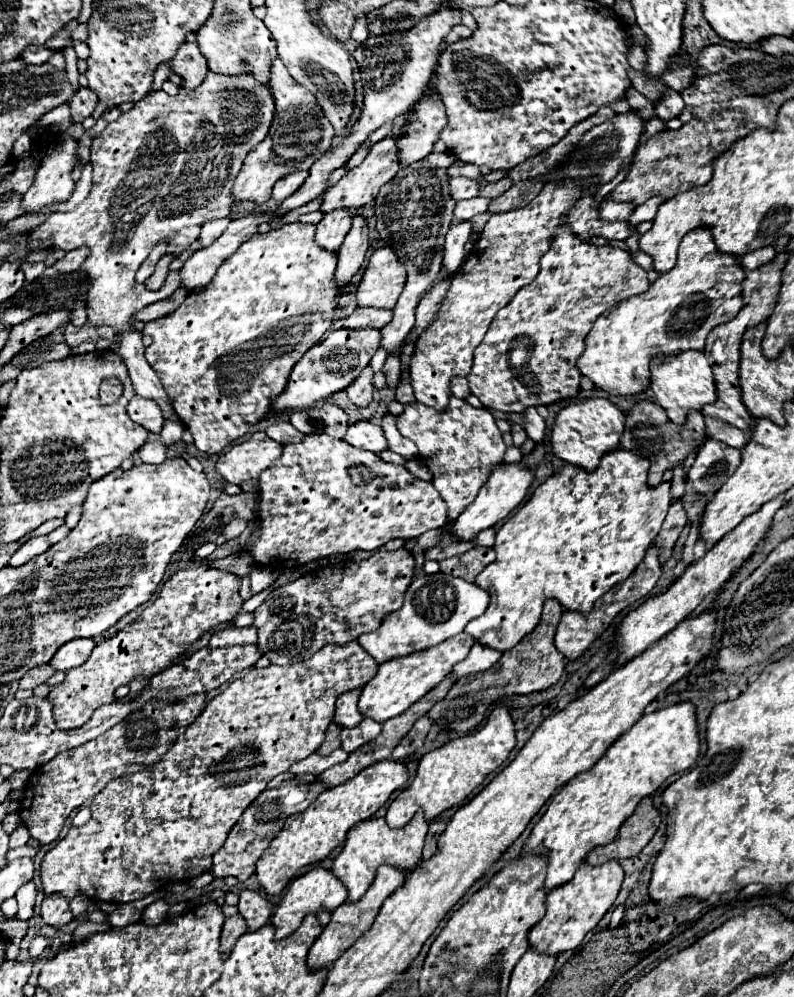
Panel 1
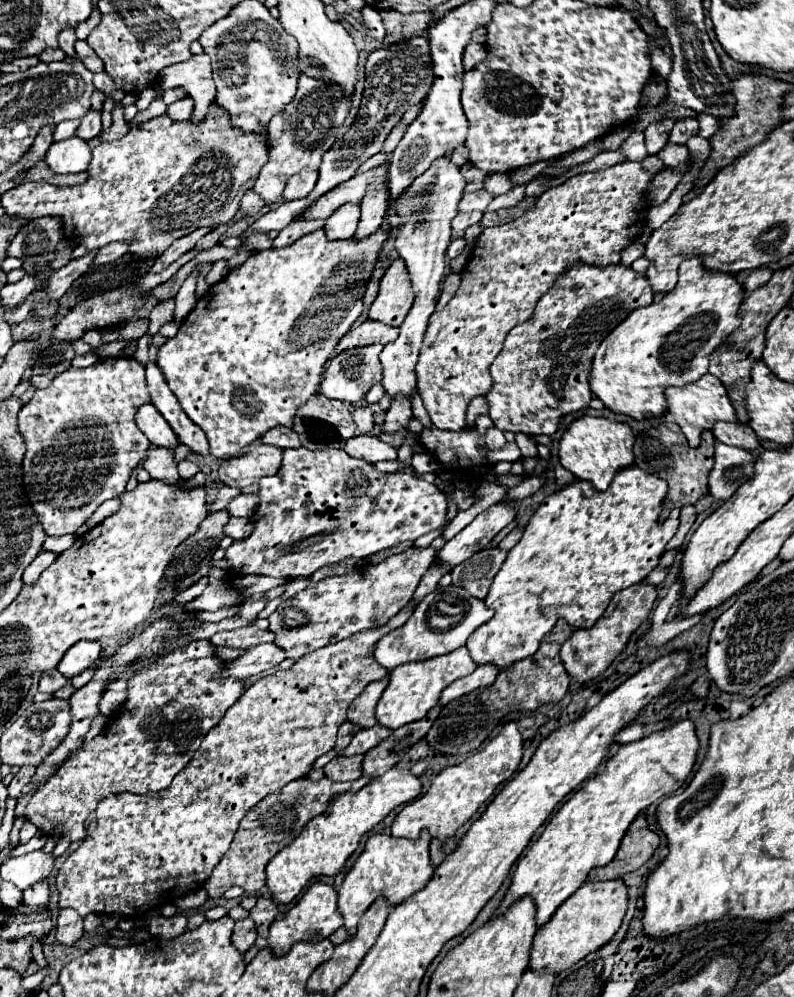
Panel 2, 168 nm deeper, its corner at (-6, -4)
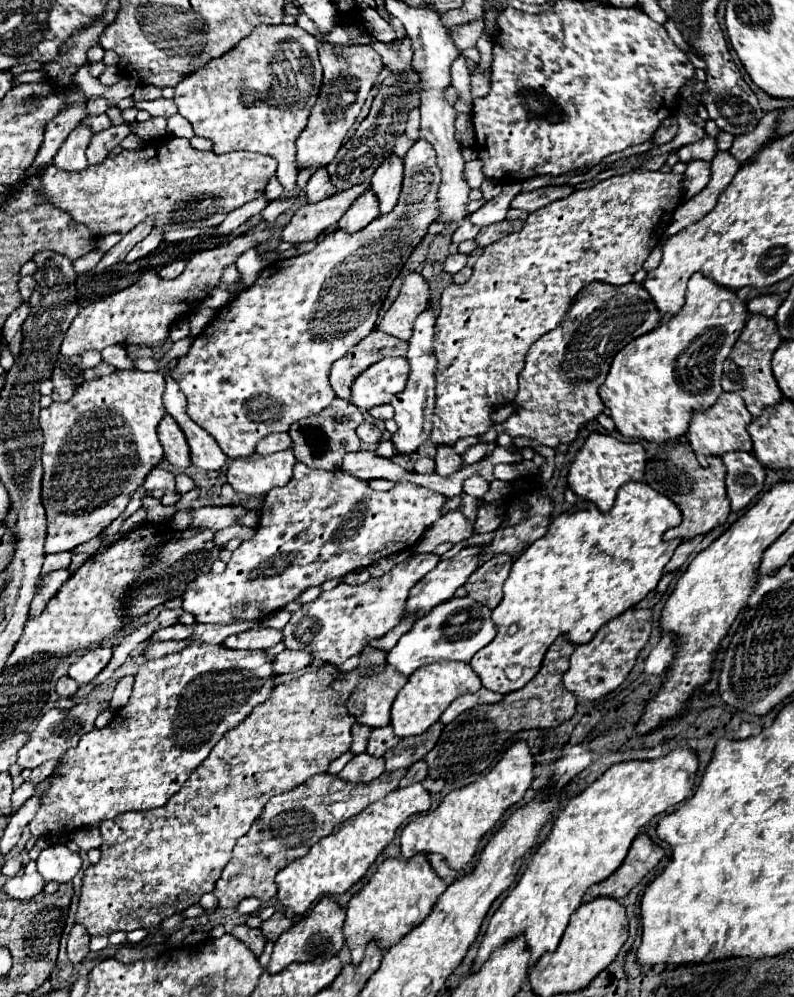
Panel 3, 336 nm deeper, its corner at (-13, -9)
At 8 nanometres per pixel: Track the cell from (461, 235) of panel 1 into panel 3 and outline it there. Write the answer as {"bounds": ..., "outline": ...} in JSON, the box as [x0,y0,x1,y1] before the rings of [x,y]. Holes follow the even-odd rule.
{"bounds":[441,254,467,274],"outline":[[[453,254],[453,256],[447,256],[447,260],[443,262],[441,270],[447,272],[447,274],[457,274],[465,264],[467,264],[467,256],[465,254]]]}

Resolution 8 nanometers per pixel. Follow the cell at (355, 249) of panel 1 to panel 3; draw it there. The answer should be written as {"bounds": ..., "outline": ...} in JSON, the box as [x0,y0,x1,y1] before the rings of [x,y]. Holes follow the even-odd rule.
{"bounds":[371,154,403,214],"outline":[[[395,154],[383,160],[383,164],[371,176],[371,188],[381,202],[381,214],[387,214],[397,204],[403,180],[403,160]]]}

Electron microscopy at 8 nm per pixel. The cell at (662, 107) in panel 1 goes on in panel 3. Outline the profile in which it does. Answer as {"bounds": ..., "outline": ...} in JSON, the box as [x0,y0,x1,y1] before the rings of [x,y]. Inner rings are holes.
{"bounds":[677,138,717,164],"outline":[[[703,138],[699,142],[693,142],[693,144],[687,144],[687,146],[681,146],[677,150],[679,154],[679,160],[683,164],[689,164],[693,160],[705,160],[705,162],[711,162],[717,154],[717,144],[715,144],[715,138]]]}

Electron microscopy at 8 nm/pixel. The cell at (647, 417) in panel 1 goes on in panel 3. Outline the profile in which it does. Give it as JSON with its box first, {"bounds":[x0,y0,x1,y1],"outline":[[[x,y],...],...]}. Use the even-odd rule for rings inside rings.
{"bounds":[645,444,729,540],"outline":[[[675,444],[671,450],[661,452],[659,458],[647,462],[645,470],[645,482],[653,486],[657,492],[665,494],[675,502],[683,514],[683,522],[679,528],[667,532],[667,540],[681,538],[691,540],[695,536],[703,536],[723,524],[729,516],[729,498],[725,494],[725,470],[707,470],[701,468],[695,460],[695,454],[691,450],[685,450],[681,444]]]}

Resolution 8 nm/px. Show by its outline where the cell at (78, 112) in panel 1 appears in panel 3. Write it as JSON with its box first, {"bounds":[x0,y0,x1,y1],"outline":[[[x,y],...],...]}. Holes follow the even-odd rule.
{"bounds":[87,124,129,164],"outline":[[[129,124],[111,126],[109,130],[97,132],[91,140],[91,146],[87,148],[87,162],[89,164],[101,164],[103,158],[107,158],[109,152],[115,146],[119,146],[125,136],[129,136]]]}

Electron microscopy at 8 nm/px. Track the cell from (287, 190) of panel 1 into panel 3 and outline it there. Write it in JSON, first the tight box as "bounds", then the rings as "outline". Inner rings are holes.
{"bounds":[305,168,337,202],"outline":[[[319,168],[319,170],[311,176],[311,180],[307,182],[307,188],[305,188],[305,194],[307,194],[309,202],[325,200],[325,198],[333,196],[335,192],[337,192],[337,190],[335,190],[335,186],[333,186],[333,182],[331,182],[331,178],[329,178],[329,174],[327,174],[325,168]]]}

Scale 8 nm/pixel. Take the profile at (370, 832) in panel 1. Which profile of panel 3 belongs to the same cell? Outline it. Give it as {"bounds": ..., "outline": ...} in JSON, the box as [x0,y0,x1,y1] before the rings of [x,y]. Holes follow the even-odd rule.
{"bounds":[343,856,447,966],"outline":[[[427,856],[415,858],[393,858],[385,860],[377,874],[365,884],[365,888],[355,894],[347,906],[347,918],[343,926],[345,944],[351,950],[351,964],[357,966],[363,958],[365,946],[369,942],[377,942],[383,952],[395,946],[405,934],[409,934],[415,926],[419,926],[427,914],[431,914],[437,898],[447,890],[447,882],[441,880],[429,866]]]}

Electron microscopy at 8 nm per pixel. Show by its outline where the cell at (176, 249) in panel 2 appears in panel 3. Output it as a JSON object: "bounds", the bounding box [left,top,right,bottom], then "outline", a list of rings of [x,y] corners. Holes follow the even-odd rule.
{"bounds":[215,194,269,234],"outline":[[[261,194],[259,198],[255,198],[255,200],[251,200],[251,202],[247,202],[247,204],[243,204],[241,208],[237,208],[237,210],[233,210],[231,214],[227,214],[227,218],[225,218],[225,222],[219,226],[219,228],[215,228],[215,232],[219,232],[219,234],[229,234],[229,232],[233,232],[237,226],[241,226],[245,220],[249,220],[251,216],[255,216],[255,214],[259,214],[265,206],[269,204],[269,200],[267,200],[267,196],[265,194]]]}

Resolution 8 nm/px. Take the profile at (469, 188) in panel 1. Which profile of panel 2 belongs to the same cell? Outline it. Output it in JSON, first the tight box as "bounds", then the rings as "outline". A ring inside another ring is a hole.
{"bounds":[460,189,494,213],"outline":[[[480,189],[474,193],[464,193],[460,199],[460,211],[482,211],[484,213],[492,199],[494,197],[486,189]]]}

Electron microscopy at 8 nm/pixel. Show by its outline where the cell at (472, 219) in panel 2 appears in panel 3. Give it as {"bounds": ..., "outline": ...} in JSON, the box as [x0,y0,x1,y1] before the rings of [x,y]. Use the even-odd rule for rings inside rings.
{"bounds":[453,220,479,244],"outline":[[[463,220],[461,226],[459,226],[459,228],[455,230],[455,234],[453,234],[453,242],[455,242],[455,244],[461,244],[461,242],[465,242],[465,240],[473,240],[473,238],[477,236],[477,232],[479,232],[479,226],[471,224],[469,220]]]}

